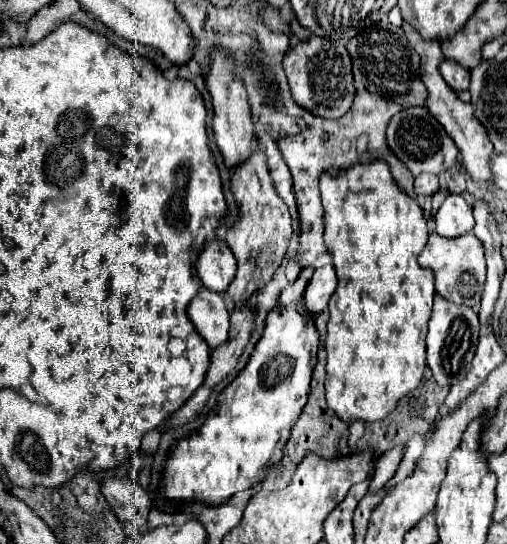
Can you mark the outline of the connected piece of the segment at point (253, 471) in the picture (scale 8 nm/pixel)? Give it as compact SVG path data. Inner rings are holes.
M325 265L315 269L307 283L303 299L309 313L305 307L301 309L301 305L277 305L269 311L265 331L249 363L223 389L217 407L207 415L201 431L189 433L171 447L161 473L161 497L175 503L207 501L211 505L223 505L235 493L261 483L267 471L279 463L291 427L309 395L309 381L319 349L319 333L313 325L313 315L327 309L335 287L335 269L333 265Z

